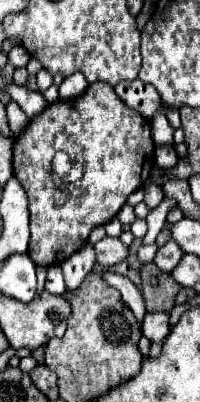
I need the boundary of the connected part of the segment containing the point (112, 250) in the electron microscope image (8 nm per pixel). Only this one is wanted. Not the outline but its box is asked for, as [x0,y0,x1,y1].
[95,237,127,267]

